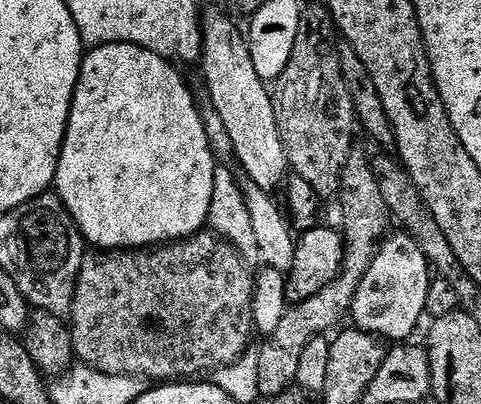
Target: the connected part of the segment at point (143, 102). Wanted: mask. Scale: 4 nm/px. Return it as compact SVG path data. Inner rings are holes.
M103 44L100 48L90 49L83 57L53 188L65 202L71 217L75 219L76 226L83 233L84 241L96 249L146 250L152 246L186 240L187 237L204 231L208 223L207 215L213 198L217 157L211 151L211 143L205 134L203 112L195 105L195 96L191 93L186 78L175 68L178 67L167 57L159 56L153 50L145 50L136 44Z

